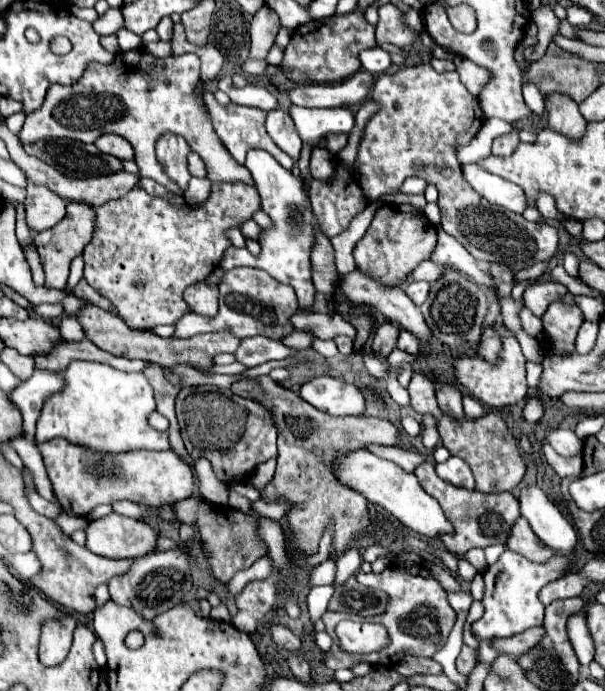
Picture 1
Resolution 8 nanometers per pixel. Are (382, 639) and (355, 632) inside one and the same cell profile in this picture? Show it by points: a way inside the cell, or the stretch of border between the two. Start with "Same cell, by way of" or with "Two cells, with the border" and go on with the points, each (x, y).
Same cell, by way of (358, 636)

